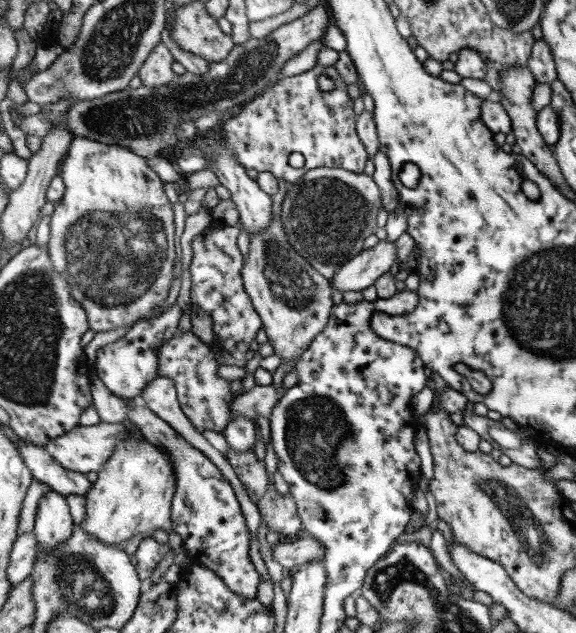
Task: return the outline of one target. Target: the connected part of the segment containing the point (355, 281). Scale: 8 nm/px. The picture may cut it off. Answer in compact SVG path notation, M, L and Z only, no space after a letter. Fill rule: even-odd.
M380 241L375 247L361 252L348 261L335 276L332 287L340 292L361 292L391 271L397 263L397 251L394 242Z

